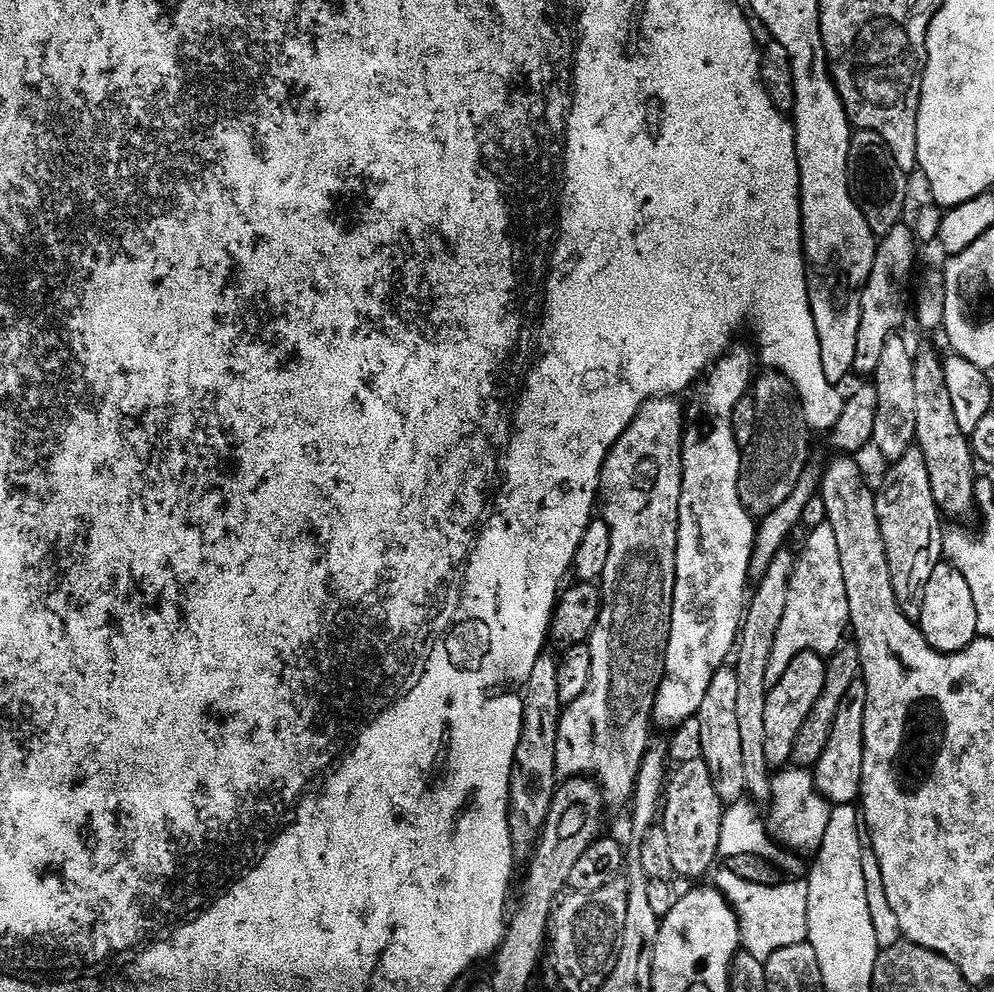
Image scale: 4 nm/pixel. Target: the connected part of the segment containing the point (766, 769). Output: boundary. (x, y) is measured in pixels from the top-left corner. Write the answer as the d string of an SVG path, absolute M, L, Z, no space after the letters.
M790 550L774 554L770 570L766 570L766 574L755 585L756 593L754 588L747 601L738 647L734 652L734 667L738 674L738 731L742 737L742 763L746 773L747 795L760 806L767 805L772 799L774 775L774 769L766 762L766 698L770 687L766 678L766 662L770 660L776 631L786 610L788 587L792 581L792 572L796 568L796 558L797 553Z

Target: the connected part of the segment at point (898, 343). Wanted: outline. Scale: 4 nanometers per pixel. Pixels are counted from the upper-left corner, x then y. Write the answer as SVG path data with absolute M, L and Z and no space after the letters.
M897 334L888 339L872 377L878 403L871 445L877 448L888 462L902 458L902 454L906 454L906 450L913 447L916 438L913 380L915 357L902 337L903 335Z

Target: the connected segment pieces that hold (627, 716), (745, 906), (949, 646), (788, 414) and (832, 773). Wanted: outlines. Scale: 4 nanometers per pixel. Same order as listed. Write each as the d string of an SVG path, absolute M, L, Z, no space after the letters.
M655 396L638 414L608 451L600 475L598 508L610 526L610 559L598 581L600 613L587 646L592 655L592 677L578 702L563 709L556 747L556 775L586 776L604 790L609 805L627 805L636 788L642 758L648 753L648 731L654 728L652 707L664 677L670 622L676 585L676 547L680 525L680 499L684 477L684 408L676 396Z
M727 866L719 867L715 876L714 886L723 893L735 911L743 951L765 962L776 950L807 941L809 886L805 879L792 878L772 885L762 885L740 878Z
M941 562L930 574L930 582L926 582L926 594L920 607L918 627L928 645L934 651L945 654L961 652L978 639L978 614L974 611L974 597L970 595L966 578L958 574L953 564Z
M764 370L755 377L750 389L750 399L756 403L756 429L750 446L742 450L738 498L753 518L769 516L790 494L805 472L808 460L808 435L810 429L804 420L800 395L781 372Z
M858 679L846 690L841 705L834 714L834 722L822 758L818 758L814 775L816 789L829 805L852 804L859 797L862 782L862 754L864 753L864 715L866 714L866 686Z

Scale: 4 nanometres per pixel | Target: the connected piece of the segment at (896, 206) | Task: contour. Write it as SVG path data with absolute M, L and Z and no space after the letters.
M853 131L848 155L848 189L858 210L862 210L862 218L870 222L870 230L876 237L885 236L905 219L904 203L908 200L908 180L906 173L898 170L898 162L894 162L890 146L882 142L879 134Z

